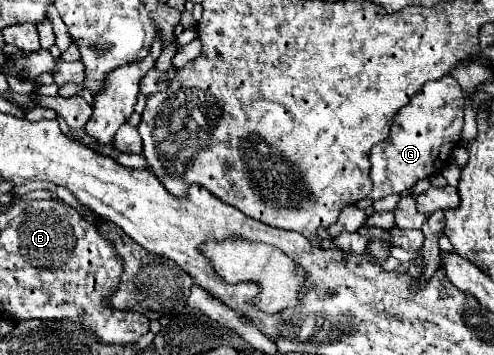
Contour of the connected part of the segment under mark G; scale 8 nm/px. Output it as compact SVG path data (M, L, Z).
M446 75L438 81L428 81L422 89L410 99L408 107L398 111L398 117L392 127L392 137L376 147L370 153L370 179L374 183L370 199L378 201L392 193L402 193L410 189L416 181L426 179L442 169L450 149L460 141L464 125L464 91L452 75Z

